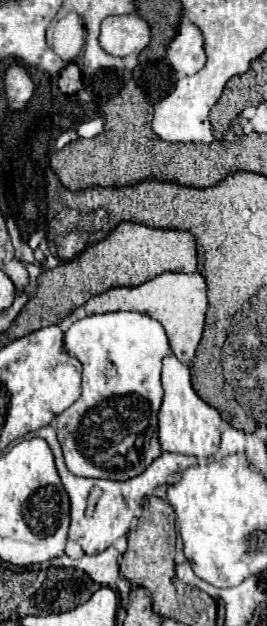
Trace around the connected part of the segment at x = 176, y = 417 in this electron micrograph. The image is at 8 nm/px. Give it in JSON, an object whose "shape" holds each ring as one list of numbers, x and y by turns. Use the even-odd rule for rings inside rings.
{"shape":[[167,354,163,358,161,384,163,384,163,402,161,402,161,408,157,414,161,450,197,456,197,458,213,456,217,452,217,446,219,446,221,416,215,408,211,408,205,400,201,400,197,396,197,392,193,390,189,366,179,362,175,354]]}

